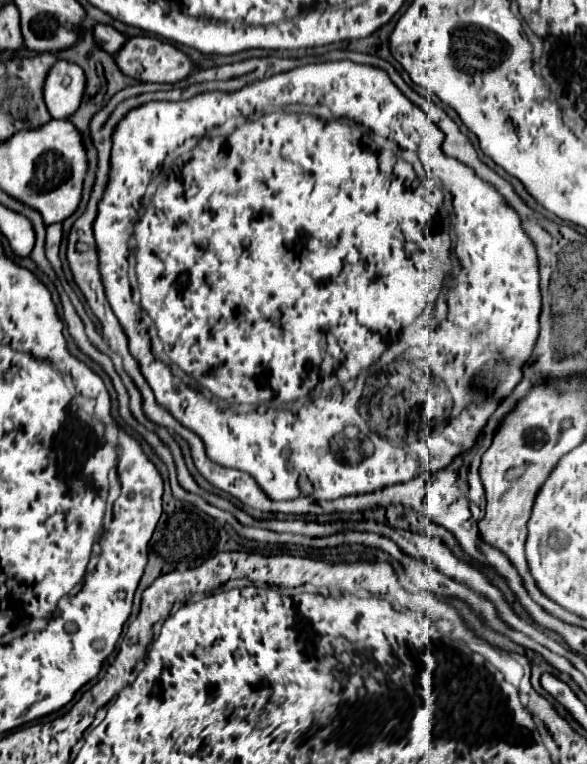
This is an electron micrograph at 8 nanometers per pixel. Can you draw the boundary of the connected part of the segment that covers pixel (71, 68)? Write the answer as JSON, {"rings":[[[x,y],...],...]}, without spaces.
{"rings":[[[56,61],[44,81],[44,101],[54,119],[70,117],[84,93],[84,71],[70,61]]]}

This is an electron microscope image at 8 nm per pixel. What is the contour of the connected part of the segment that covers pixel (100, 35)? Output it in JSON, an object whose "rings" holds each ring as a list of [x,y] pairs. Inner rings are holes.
{"rings":[[[102,23],[94,25],[92,33],[94,33],[96,43],[98,43],[106,53],[114,53],[114,51],[120,49],[120,47],[124,45],[124,41],[126,41],[126,37],[124,37],[122,33],[118,33],[114,27],[108,27],[108,25],[102,25]]]}

